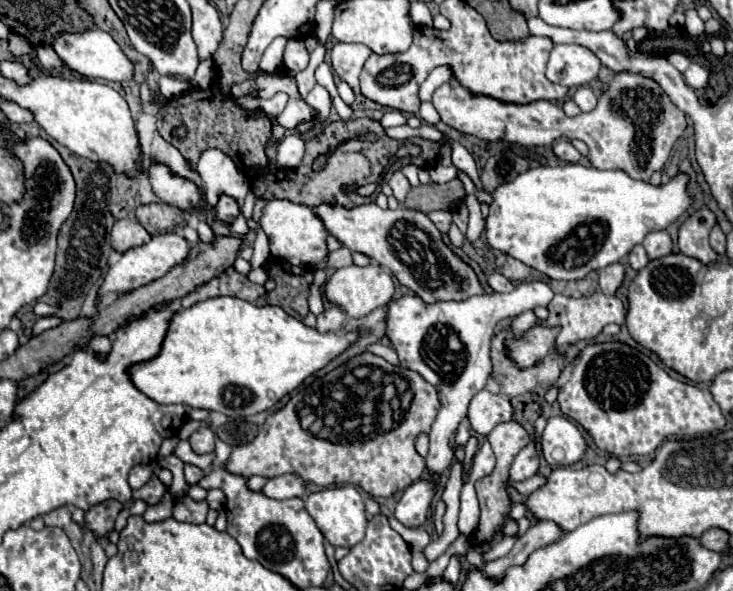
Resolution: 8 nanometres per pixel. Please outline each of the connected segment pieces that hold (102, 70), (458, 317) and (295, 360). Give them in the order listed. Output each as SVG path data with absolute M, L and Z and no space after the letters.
M88 29L88 31L82 31L82 33L68 33L68 31L60 33L52 41L52 49L56 51L56 55L62 59L62 63L68 69L84 75L86 79L126 81L134 73L132 63L120 51L120 47L116 45L116 41L106 31L100 31L100 29Z
M544 281L518 283L510 293L478 295L466 301L438 301L434 305L424 303L416 295L406 295L388 303L388 339L392 341L402 367L420 373L430 385L438 389L440 411L430 431L430 451L426 455L426 467L432 475L444 473L454 451L450 437L466 417L468 403L484 389L490 377L490 339L498 321L516 317L534 307L548 307L554 293Z
M214 297L190 309L178 309L160 355L130 367L130 377L156 403L184 403L228 417L246 417L272 409L284 395L344 353L358 337L360 331L320 333L280 307L258 307L242 299Z

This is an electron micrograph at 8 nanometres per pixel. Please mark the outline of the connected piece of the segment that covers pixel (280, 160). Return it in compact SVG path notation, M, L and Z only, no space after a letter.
M288 135L278 143L276 149L278 149L276 167L278 169L292 169L304 157L304 139L296 137L296 135Z

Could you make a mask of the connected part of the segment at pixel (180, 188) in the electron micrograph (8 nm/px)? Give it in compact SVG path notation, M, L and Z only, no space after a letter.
M152 165L148 169L148 175L150 175L154 193L164 203L176 205L184 211L190 211L198 203L198 199L200 199L198 189L190 181L174 177L166 165Z

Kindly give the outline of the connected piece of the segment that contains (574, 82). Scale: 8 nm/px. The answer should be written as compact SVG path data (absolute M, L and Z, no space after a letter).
M554 45L548 59L546 77L558 85L580 87L592 81L600 67L600 59L582 45Z

